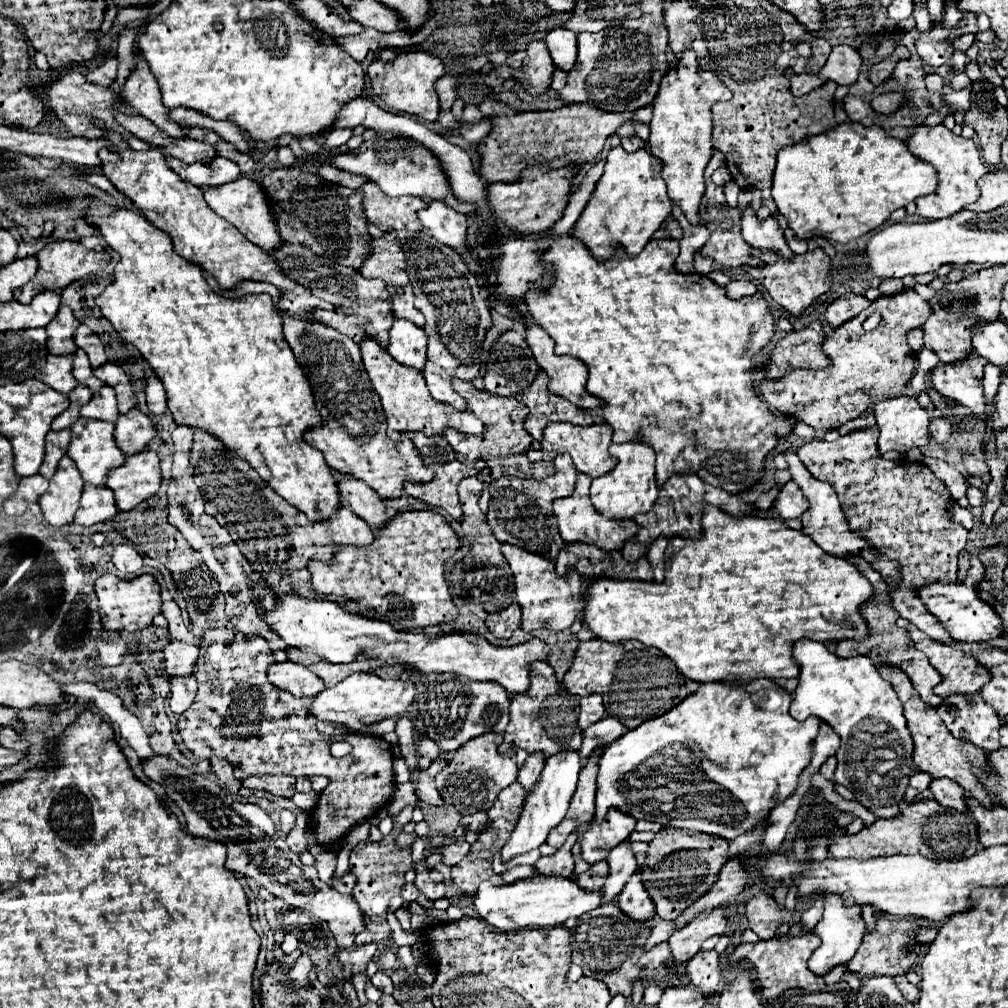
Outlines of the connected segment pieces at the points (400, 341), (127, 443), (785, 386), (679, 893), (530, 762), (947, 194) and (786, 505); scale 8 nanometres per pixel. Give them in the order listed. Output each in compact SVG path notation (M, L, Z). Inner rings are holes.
M400 318L394 320L394 326L390 330L390 344L388 344L388 352L394 360L418 372L424 372L426 344L428 344L428 336L422 328L418 328L408 320L400 320Z
M132 408L128 414L118 416L114 440L116 440L116 446L126 456L142 452L154 436L156 436L156 428L152 426L150 418L138 408Z
M914 290L880 296L854 320L848 320L842 328L826 336L822 348L832 360L828 370L798 370L782 380L762 380L760 394L772 410L784 416L798 416L816 430L836 430L848 420L858 418L870 404L902 394L916 366L916 354L908 346L906 334L914 328L922 328L930 314L930 302L920 298ZM874 312L882 316L880 326L872 332L864 332L862 324Z
M666 826L648 844L646 862L640 868L642 884L656 904L656 914L662 920L676 920L694 902L694 900L686 900L686 898L696 898L692 894L704 896L714 886L722 866L728 860L730 860L730 856L728 856L726 840L710 836L710 834L702 834L702 832L678 830L678 828Z
M528 756L526 764L520 768L520 772L518 772L518 782L522 784L522 788L524 788L526 794L528 794L528 792L534 788L534 784L540 780L542 768L544 768L542 756Z
M942 124L934 126L934 128L928 128L928 126L914 128L914 134L908 140L908 148L920 160L932 164L936 174L938 174L938 188L932 194L922 196L922 198L916 200L916 206L918 206L916 214L922 216L922 218L928 218L928 220L950 218L956 212L964 210L966 204L976 202L978 196L980 196L980 190L978 190L976 182L984 174L992 172L992 168L986 166L982 162L982 158L978 156L978 148L976 148L976 144L972 140L956 136L952 130L944 128Z
M796 482L784 484L780 496L774 502L774 510L786 518L800 518L808 510L808 500L802 496L802 490Z

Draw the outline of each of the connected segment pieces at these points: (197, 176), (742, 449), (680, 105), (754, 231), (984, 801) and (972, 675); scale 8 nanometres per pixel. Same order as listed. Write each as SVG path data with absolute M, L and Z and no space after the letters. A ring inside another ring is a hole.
M218 156L212 164L202 164L202 162L194 162L194 164L184 164L176 158L170 158L170 168L186 182L192 182L200 188L204 186L220 186L224 182L232 182L240 178L240 168Z
M570 234L558 236L554 246L548 252L544 252L544 266L548 266L550 270L556 272L554 284L550 286L550 290L540 290L540 288L532 286L532 290L526 294L528 312L548 332L548 336L556 342L556 352L560 356L562 354L576 356L578 360L582 360L586 364L588 374L590 374L586 390L592 396L602 400L604 420L614 428L614 438L612 440L616 444L644 442L650 448L656 450L656 484L658 486L662 486L672 474L698 474L698 472L702 472L702 482L706 482L710 486L716 486L720 490L726 490L730 494L740 494L740 492L750 490L756 484L760 484L762 474L764 474L764 458L768 456L768 452L772 452L778 446L778 440L788 436L794 428L792 422L788 422L784 418L778 418L762 402L762 398L754 390L752 372L758 368L754 356L772 340L776 318L770 310L770 304L762 296L762 292L756 292L754 296L746 296L742 300L730 300L728 296L724 296L724 288L714 284L710 278L700 276L700 274L680 274L680 272L676 272L676 268L674 268L676 256L678 256L678 242L676 240L650 240L644 246L644 250L634 258L618 252L608 262L598 264L582 242L578 242Z
M686 50L682 52L682 60L680 60L680 66L676 70L670 70L666 72L666 76L662 78L662 84L660 84L660 90L654 98L654 116L652 116L652 122L650 122L650 152L652 156L660 158L662 160L662 178L668 186L668 196L670 200L680 206L680 210L686 214L688 222L690 224L700 224L700 218L698 218L698 210L700 210L700 202L702 202L702 196L704 196L704 170L714 154L714 146L712 146L712 104L717 102L726 102L732 98L732 92L730 88L718 78L718 76L712 76L712 74L702 74L698 62L696 62L696 56L692 50Z
M752 208L744 210L744 214L742 214L742 236L750 246L762 248L762 250L772 250L786 260L796 256L790 250L790 246L784 238L784 230L776 222L776 218L770 216L766 222L758 222L756 212Z
M880 668L878 672L884 680L894 684L894 692L898 694L898 698L904 706L904 712L906 712L904 716L906 716L906 722L908 722L908 730L914 738L914 766L922 772L928 772L934 778L950 778L950 780L958 782L984 808L990 808L992 798L988 796L988 792L984 790L984 786L980 784L980 780L974 774L974 768L978 768L982 772L990 772L988 754L982 752L980 748L974 748L974 744L966 744L966 740L958 740L958 738L950 736L950 730L946 728L946 724L942 724L936 710L920 700L918 692L914 690L914 686L910 684L910 678L904 672L898 672L898 668Z
M904 618L898 620L898 626L906 628L906 630L910 632L910 638L914 640L916 648L928 656L930 664L932 664L938 672L942 672L942 676L944 676L942 684L938 684L938 688L934 688L934 692L936 692L940 698L948 698L948 696L954 696L954 694L974 694L974 692L980 692L982 686L990 682L992 676L990 676L988 668L984 668L984 666L982 666L978 660L974 660L972 656L968 656L968 654L964 654L964 652L960 652L960 650L954 650L954 648L950 648L950 646L946 646L946 644L940 644L940 642L936 642L936 640L932 640L930 636L926 636L924 632L920 632L914 624L910 624L910 622L904 620Z

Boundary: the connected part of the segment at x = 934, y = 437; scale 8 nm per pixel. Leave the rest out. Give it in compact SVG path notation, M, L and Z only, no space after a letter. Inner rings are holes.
M934 418L930 422L930 440L936 442L936 444L942 444L942 442L948 442L950 434L952 434L952 422L948 418Z

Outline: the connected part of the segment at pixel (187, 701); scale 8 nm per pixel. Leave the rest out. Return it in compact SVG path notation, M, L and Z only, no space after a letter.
M194 676L170 678L170 708L174 714L182 714L186 708L190 708L194 696L196 696Z

